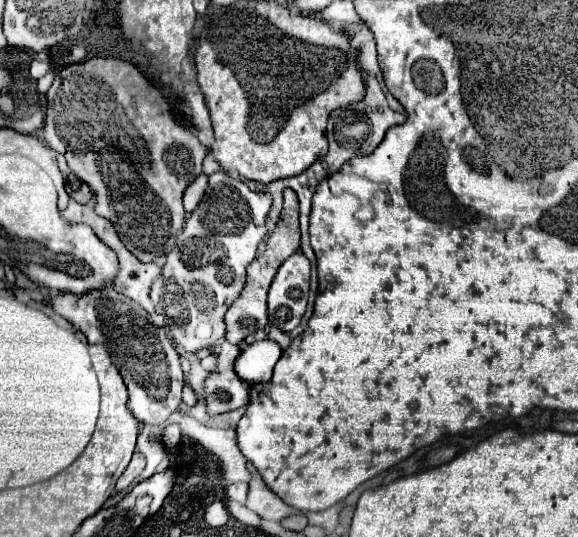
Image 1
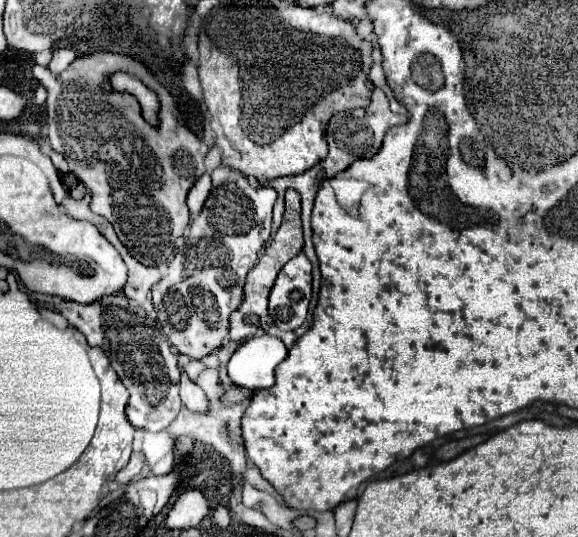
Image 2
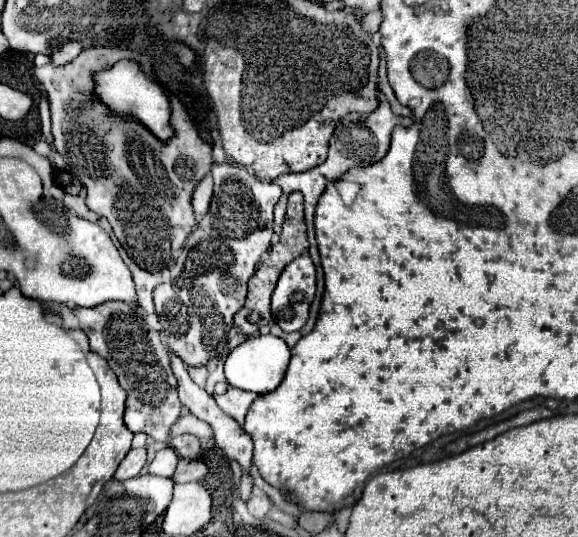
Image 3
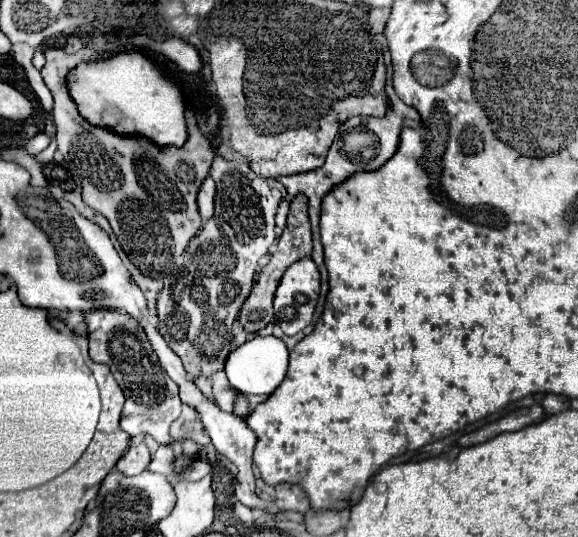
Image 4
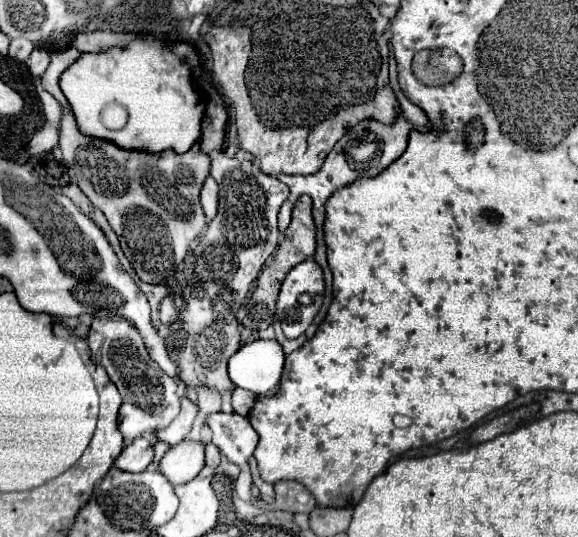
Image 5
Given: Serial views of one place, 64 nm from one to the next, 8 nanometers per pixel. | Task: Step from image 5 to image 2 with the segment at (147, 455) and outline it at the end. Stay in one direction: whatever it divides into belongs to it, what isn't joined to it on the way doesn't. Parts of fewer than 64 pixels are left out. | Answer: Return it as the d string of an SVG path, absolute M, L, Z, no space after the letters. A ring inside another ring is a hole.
M134 452L132 458L130 458L130 462L128 462L128 466L124 470L120 470L120 474L116 476L116 482L120 486L126 486L132 478L136 478L142 472L142 468L144 468L144 456L138 454L138 452Z

